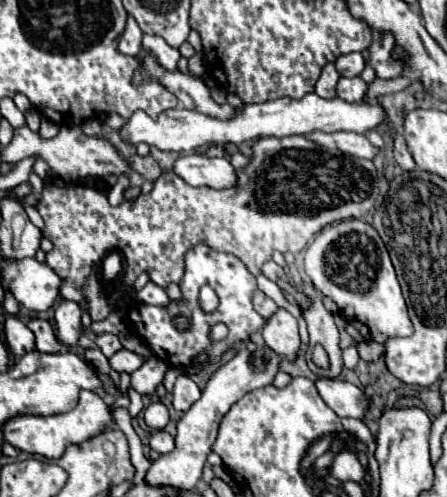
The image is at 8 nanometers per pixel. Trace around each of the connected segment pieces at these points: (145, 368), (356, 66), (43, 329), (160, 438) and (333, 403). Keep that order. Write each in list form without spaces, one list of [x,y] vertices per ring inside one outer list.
[[[149,358],[141,368],[137,368],[131,374],[131,386],[139,394],[153,394],[165,376],[165,370],[167,370],[167,364],[163,360]]]
[[[343,54],[335,60],[335,68],[341,76],[359,76],[365,66],[363,54]]]
[[[33,318],[27,324],[31,328],[31,332],[35,334],[35,348],[39,352],[61,352],[61,344],[55,338],[55,332],[51,328],[51,324],[43,318]]]
[[[157,430],[151,436],[151,448],[157,450],[159,454],[169,454],[175,448],[175,438],[165,430]]]
[[[317,378],[315,380],[319,396],[325,400],[325,404],[335,410],[339,416],[347,418],[363,418],[365,410],[369,406],[369,398],[365,392],[341,378],[337,380],[325,380]]]

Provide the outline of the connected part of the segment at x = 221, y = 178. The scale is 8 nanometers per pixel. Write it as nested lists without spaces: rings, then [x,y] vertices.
[[[201,154],[181,156],[175,162],[175,174],[191,186],[209,186],[215,190],[237,186],[237,172],[227,158],[205,158]]]

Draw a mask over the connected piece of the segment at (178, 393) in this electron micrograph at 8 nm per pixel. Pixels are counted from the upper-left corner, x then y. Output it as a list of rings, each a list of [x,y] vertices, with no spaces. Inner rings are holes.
[[[181,374],[175,382],[175,388],[173,388],[173,406],[175,406],[175,410],[187,412],[193,406],[193,402],[199,400],[199,396],[201,396],[201,390],[197,388],[197,384],[189,376]]]

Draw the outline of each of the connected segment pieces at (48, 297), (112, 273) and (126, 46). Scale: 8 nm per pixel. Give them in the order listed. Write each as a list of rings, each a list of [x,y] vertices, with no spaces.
[[[35,258],[19,262],[5,260],[1,282],[25,308],[37,312],[49,310],[59,300],[59,290],[63,286],[63,280]]]
[[[111,252],[103,260],[103,280],[111,282],[111,280],[119,278],[119,274],[121,274],[121,254],[119,252]]]
[[[127,16],[125,30],[119,40],[119,52],[127,54],[127,56],[135,56],[141,50],[141,36],[143,36],[143,32],[141,32],[137,20],[133,16]]]

